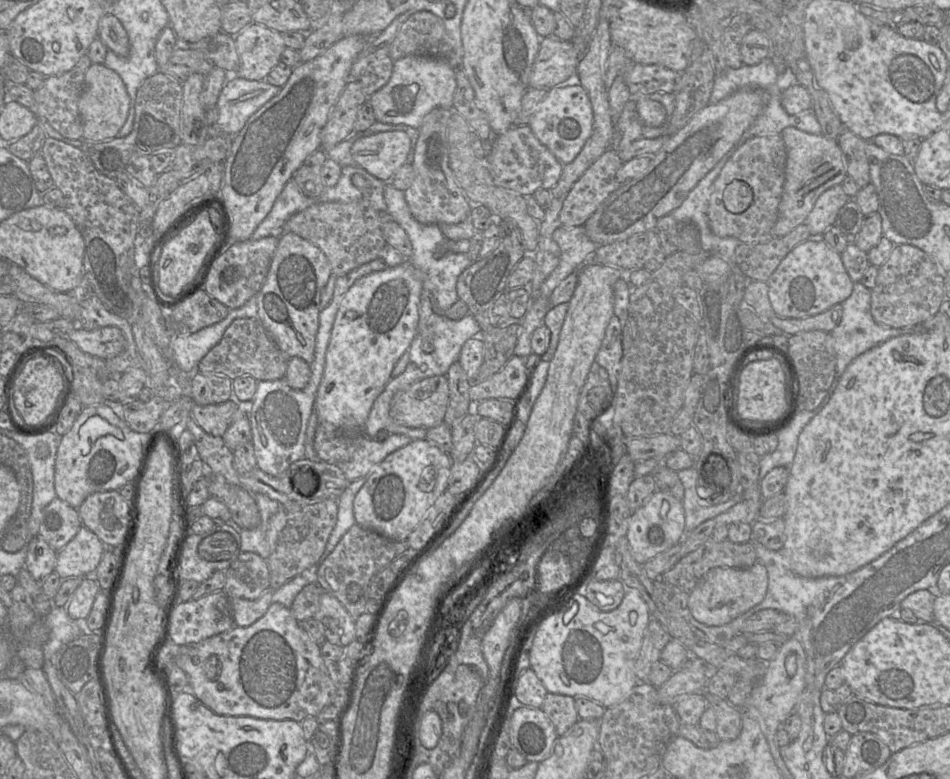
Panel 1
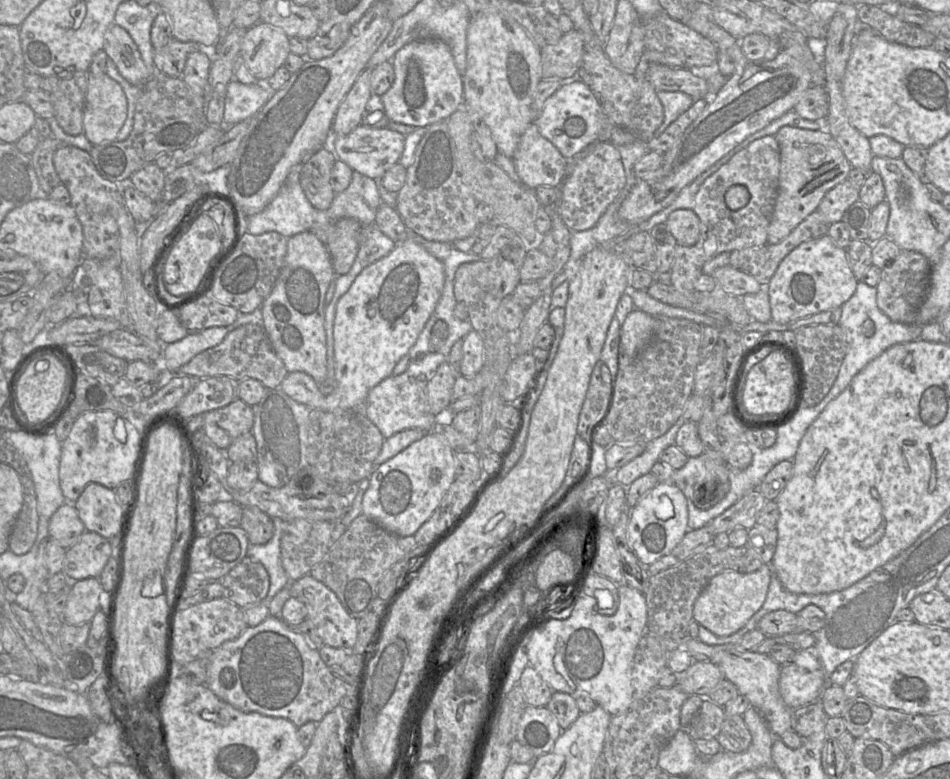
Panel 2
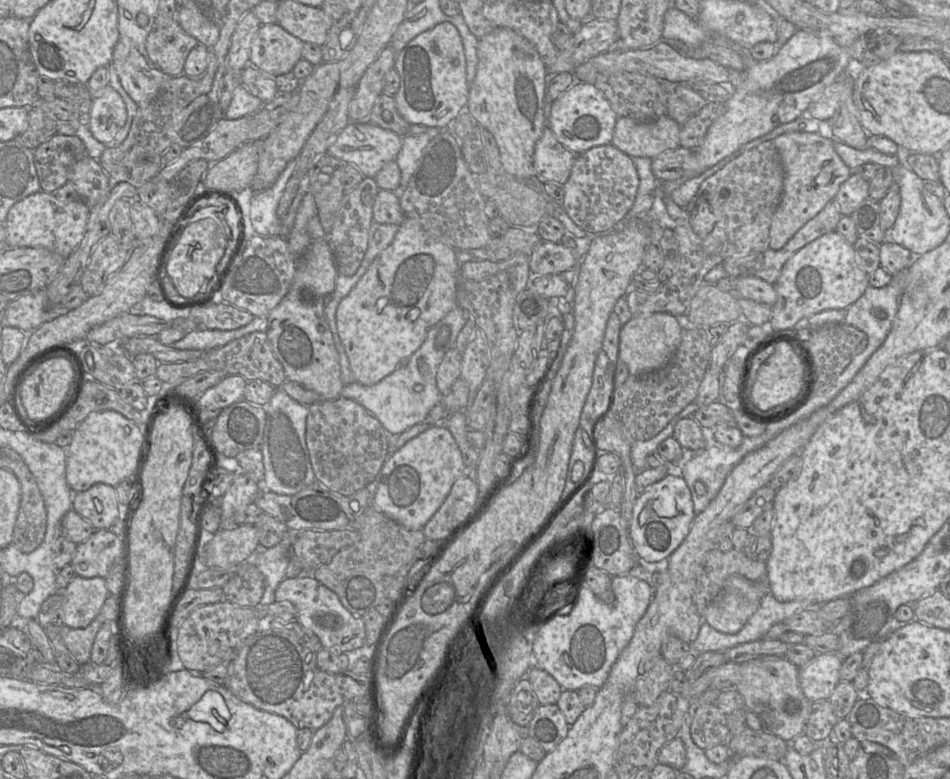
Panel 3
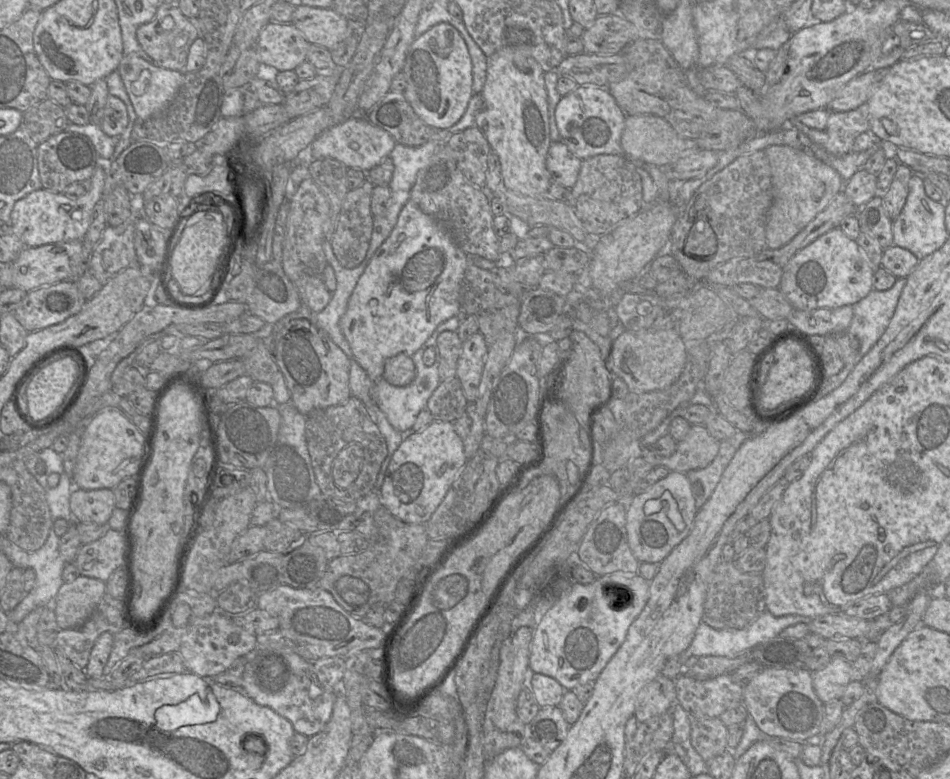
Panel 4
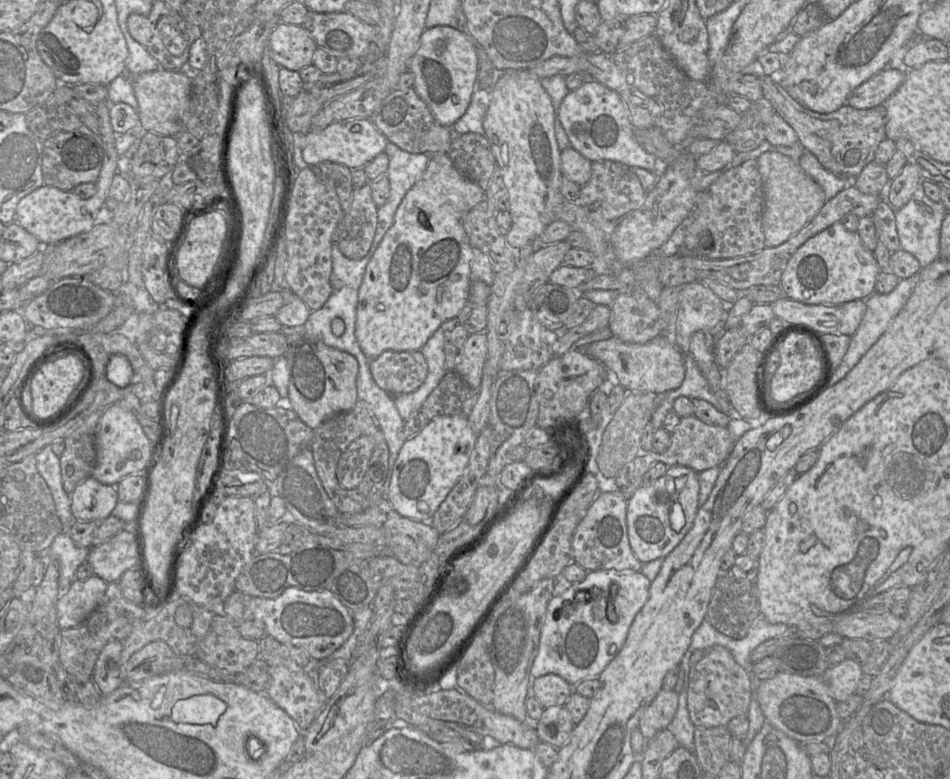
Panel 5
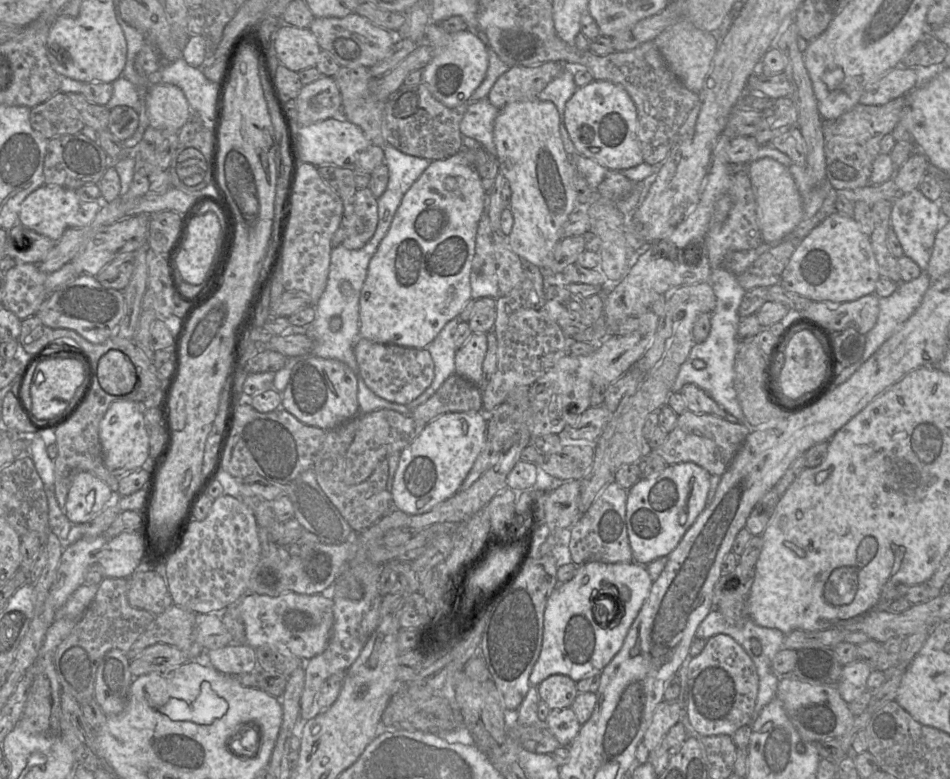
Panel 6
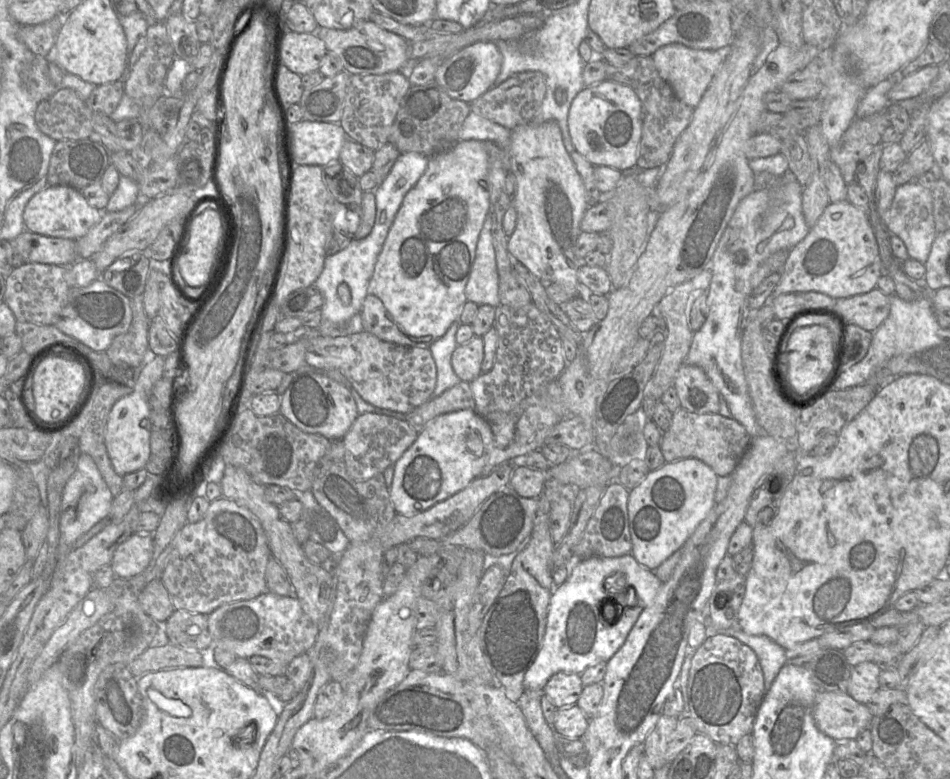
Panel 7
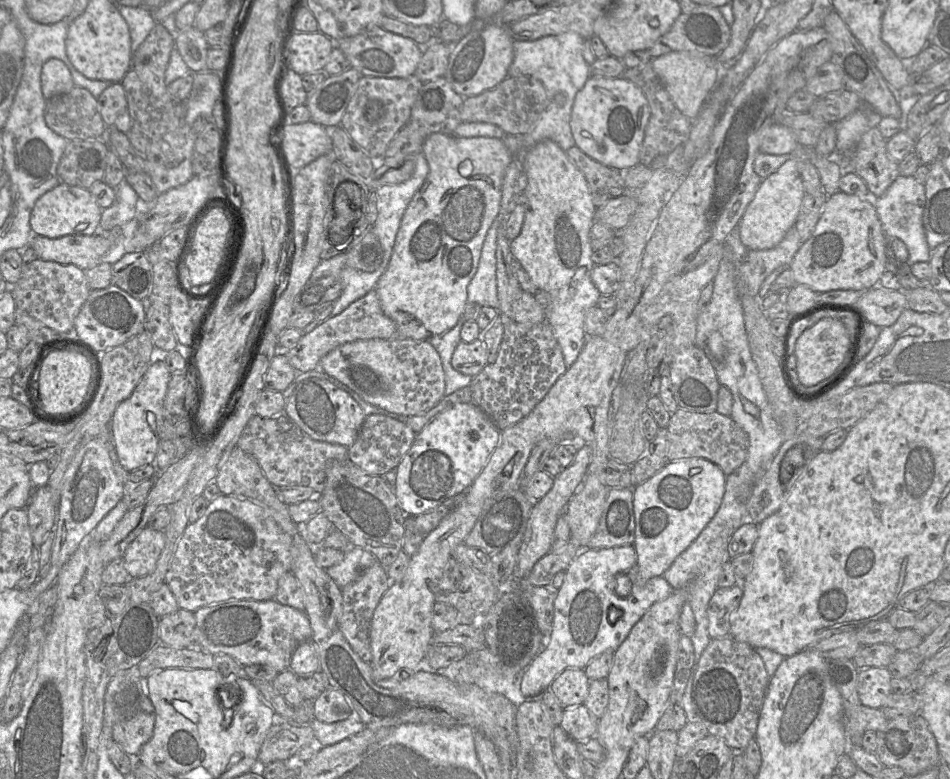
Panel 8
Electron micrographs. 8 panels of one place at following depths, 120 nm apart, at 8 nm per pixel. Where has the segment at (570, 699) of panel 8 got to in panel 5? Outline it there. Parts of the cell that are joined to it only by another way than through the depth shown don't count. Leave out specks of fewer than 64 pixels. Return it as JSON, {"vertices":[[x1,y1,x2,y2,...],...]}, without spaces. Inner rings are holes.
{"vertices":[[546,674,535,678,533,690,535,697,545,709,553,706,565,706,574,692,574,687,559,675]]}

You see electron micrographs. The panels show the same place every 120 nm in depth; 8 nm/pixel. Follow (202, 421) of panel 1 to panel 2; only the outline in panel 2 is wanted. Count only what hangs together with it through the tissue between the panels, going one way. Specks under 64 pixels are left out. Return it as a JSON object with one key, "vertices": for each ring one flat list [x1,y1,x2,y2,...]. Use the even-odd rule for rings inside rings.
{"vertices":[[236,399,225,407,218,408,209,412,206,412,203,415,204,417,204,432,210,438,210,440,220,449,227,449,231,443,240,437,241,435,251,432,253,424,254,424,254,412,253,407,245,403,241,399]]}

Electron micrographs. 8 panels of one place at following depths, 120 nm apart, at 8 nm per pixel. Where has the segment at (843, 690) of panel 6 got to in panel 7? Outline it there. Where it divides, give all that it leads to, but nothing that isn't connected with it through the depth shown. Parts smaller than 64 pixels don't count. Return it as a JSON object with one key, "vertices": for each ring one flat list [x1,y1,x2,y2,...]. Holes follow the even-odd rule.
{"vertices":[[865,661,853,666,847,693,856,701,866,705,880,688,879,675,881,671,873,661]]}

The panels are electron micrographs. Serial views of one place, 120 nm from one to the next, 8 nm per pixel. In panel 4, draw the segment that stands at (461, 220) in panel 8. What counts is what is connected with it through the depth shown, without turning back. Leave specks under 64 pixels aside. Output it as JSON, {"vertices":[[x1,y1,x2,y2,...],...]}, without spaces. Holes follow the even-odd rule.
{"vertices":[[409,199,389,237,376,250,360,276,339,320,355,360,371,380,375,382,382,378,388,358,399,353,413,355,439,324,457,315,461,309,460,288,468,262,468,255,453,242,445,229]]}

